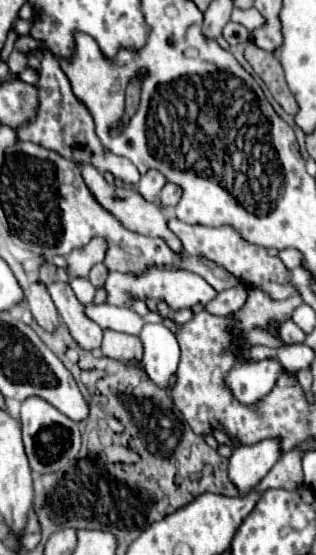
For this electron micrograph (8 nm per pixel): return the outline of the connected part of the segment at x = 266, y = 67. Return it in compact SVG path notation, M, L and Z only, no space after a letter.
M249 43L245 49L245 59L249 61L249 65L253 67L253 71L265 81L267 89L271 91L273 99L289 113L297 113L297 103L293 101L293 93L289 93L285 75L283 75L283 67L279 63L279 59L263 49L257 49L257 45Z

